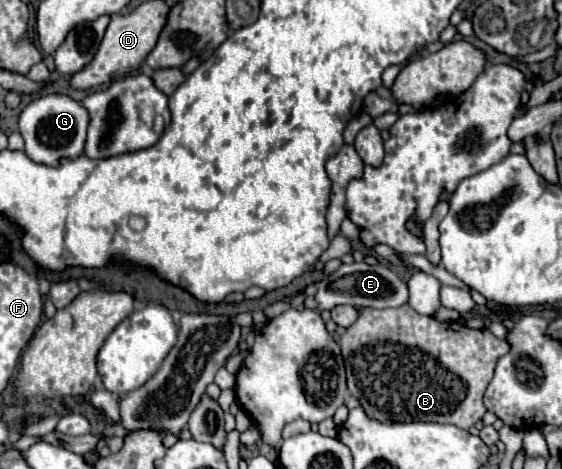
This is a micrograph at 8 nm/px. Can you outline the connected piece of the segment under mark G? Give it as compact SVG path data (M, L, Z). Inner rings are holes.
M46 94L32 100L20 114L18 130L26 142L26 154L40 164L56 164L60 158L76 158L84 152L86 132L90 124L88 110L64 94Z

